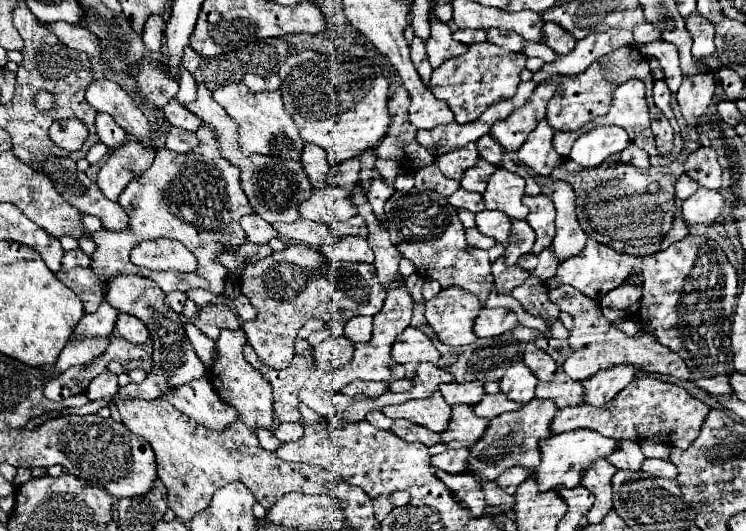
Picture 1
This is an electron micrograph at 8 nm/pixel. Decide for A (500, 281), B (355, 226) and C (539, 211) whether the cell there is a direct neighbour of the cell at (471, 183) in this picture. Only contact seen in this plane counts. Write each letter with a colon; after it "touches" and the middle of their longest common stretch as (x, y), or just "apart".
A: apart
B: apart
C: apart

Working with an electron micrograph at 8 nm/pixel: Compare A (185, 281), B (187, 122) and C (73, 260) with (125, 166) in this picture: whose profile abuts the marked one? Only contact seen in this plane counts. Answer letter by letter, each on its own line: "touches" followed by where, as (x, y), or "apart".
A: touches (138, 175)
B: apart
C: apart

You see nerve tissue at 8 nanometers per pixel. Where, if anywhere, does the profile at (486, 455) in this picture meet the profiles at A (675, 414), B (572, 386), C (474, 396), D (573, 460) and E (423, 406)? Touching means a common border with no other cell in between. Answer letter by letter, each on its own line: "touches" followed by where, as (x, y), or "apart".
A: touches (551, 422)
B: touches (547, 399)
C: apart
D: touches (539, 451)
E: apart

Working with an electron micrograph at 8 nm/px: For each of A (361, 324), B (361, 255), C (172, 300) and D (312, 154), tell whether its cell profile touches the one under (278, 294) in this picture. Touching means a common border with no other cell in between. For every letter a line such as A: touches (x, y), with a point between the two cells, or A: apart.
A: touches (358, 315)
B: touches (341, 261)
C: apart
D: apart

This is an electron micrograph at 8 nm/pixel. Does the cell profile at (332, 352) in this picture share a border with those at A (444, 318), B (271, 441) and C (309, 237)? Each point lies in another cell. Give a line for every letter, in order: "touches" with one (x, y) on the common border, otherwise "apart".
A: apart
B: apart
C: apart

